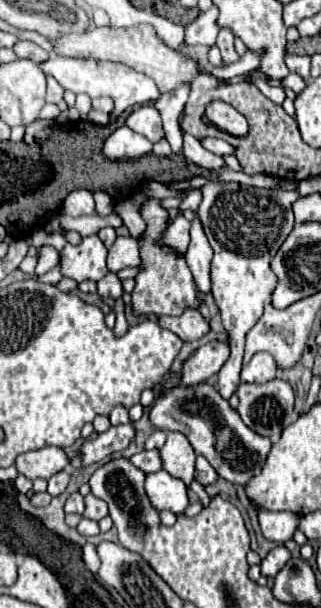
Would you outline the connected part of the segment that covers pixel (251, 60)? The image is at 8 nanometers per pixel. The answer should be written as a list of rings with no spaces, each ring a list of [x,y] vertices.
[[[250,50],[240,56],[238,62],[226,66],[226,68],[214,68],[214,66],[206,66],[210,74],[222,78],[222,80],[230,80],[230,78],[236,78],[236,76],[242,76],[246,72],[252,72],[258,68],[258,54],[250,54]]]

